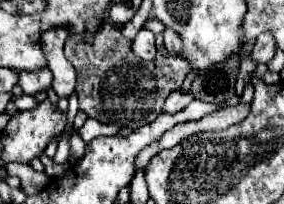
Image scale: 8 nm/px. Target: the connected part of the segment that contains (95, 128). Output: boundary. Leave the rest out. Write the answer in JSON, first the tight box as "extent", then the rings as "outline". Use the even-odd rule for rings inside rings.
{"extent":[77,119,119,143],"outline":[[[87,119],[85,125],[81,129],[77,129],[77,133],[81,135],[81,139],[85,143],[89,143],[91,139],[101,137],[101,135],[117,135],[119,129],[117,127],[111,127],[111,125],[105,125],[105,123],[99,123],[95,119]]]}

